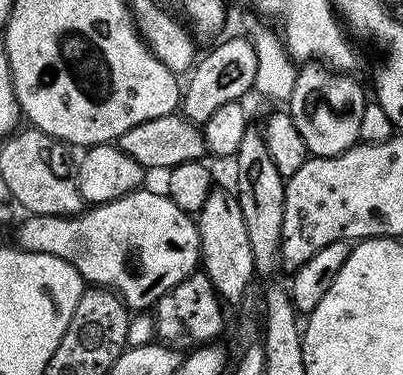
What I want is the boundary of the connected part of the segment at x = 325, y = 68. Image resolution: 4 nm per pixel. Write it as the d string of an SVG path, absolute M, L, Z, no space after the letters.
M305 63L298 68L295 91L291 91L287 112L303 135L314 157L334 157L361 141L359 122L367 104L359 82L345 71L334 71L325 63Z

